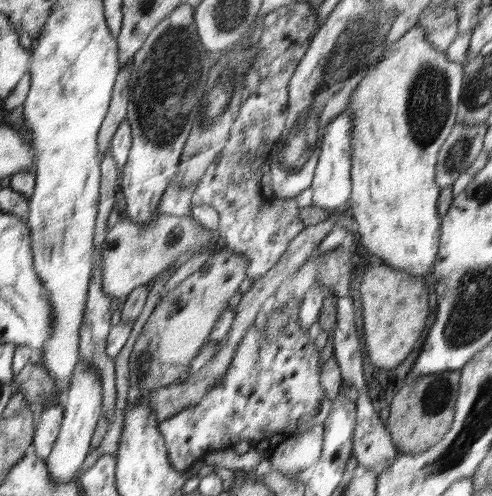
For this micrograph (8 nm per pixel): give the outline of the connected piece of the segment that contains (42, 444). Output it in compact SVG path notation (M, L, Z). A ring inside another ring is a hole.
M63 405L48 407L37 416L33 441L36 456L46 459L58 438L62 421L64 420Z

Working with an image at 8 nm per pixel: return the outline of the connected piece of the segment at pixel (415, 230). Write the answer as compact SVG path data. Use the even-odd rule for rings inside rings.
M415 24L406 34L395 42L392 46L389 46L385 50L379 63L372 68L368 73L363 74L363 79L358 83L358 86L354 89L346 114L352 116L352 169L351 176L351 198L348 201L346 208L349 211L349 215L354 220L355 226L355 243L356 248L364 248L372 259L387 264L397 270L403 270L411 276L422 276L430 270L430 266L436 261L438 248L440 247L439 241L441 237L441 216L438 214L437 204L441 189L436 186L435 182L435 166L438 159L438 154L446 139L450 135L452 128L455 126L456 114L458 112L458 106L460 102L460 95L463 89L463 65L459 62L450 61L447 59L446 52L440 52L434 50L433 46L427 40L425 36L424 27L422 25Z

